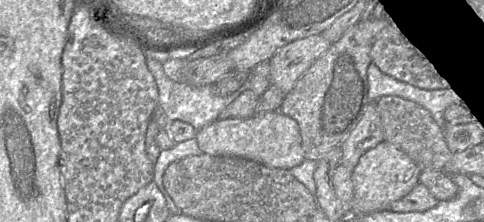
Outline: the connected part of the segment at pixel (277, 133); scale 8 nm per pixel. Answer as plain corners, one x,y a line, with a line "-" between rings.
279,110
245,119
218,119
197,131
188,123
174,120
170,122
168,132
175,143
195,138
202,153
246,158
269,168
290,170
305,160
298,123

